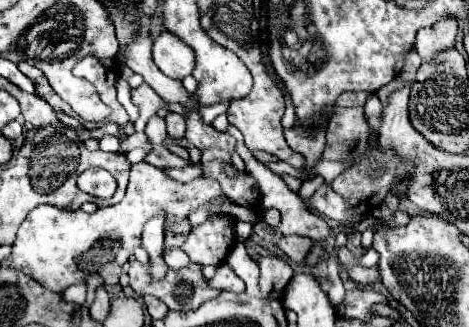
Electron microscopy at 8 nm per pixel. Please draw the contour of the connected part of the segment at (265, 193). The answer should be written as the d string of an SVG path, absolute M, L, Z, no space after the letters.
M232 125L228 126L226 133L236 138L236 153L244 159L245 170L248 171L250 175L254 175L256 181L258 181L258 185L260 185L260 203L262 203L262 207L276 207L276 209L282 213L280 223L278 223L276 227L270 227L270 231L276 233L276 235L292 235L292 233L294 233L294 235L310 237L312 241L324 241L324 239L328 239L328 237L330 237L330 227L328 227L328 223L326 223L320 215L312 213L312 211L302 203L302 199L286 187L286 183L282 181L280 175L274 175L268 167L264 167L260 161L256 161L256 159L252 157L252 153L250 153L250 151L246 149L246 145L244 145L242 133Z

